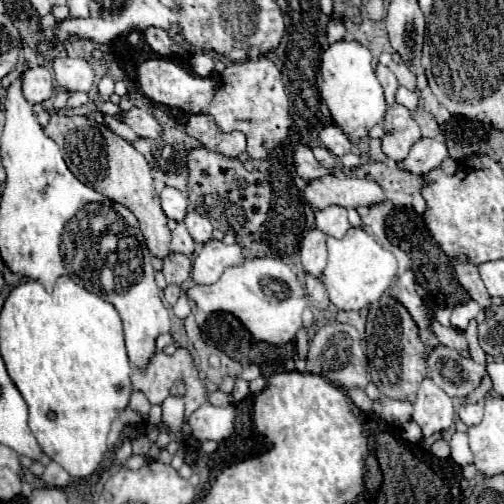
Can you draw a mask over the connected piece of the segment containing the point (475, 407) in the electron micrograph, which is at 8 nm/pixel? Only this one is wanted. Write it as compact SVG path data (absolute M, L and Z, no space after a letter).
M471 402L471 404L459 406L457 414L459 414L459 418L461 418L467 426L475 426L475 424L481 422L481 418L483 418L483 406L477 404L477 402Z

